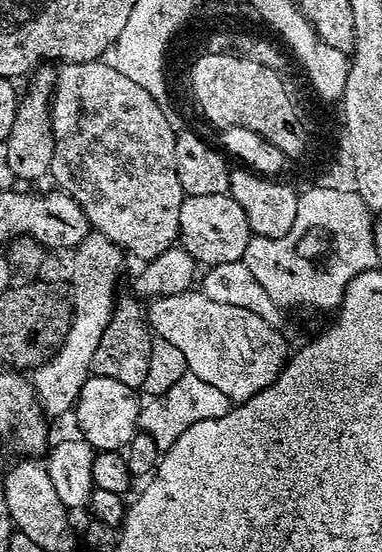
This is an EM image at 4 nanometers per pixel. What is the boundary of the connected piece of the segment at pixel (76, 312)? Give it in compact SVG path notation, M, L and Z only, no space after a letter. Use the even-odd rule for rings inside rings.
M91 231L75 250L71 263L70 303L73 307L71 329L53 358L36 368L31 381L48 416L63 415L76 406L86 381L92 376L94 355L103 333L113 317L117 297L113 295L125 263L125 253L109 238ZM125 258L125 259L124 259Z

